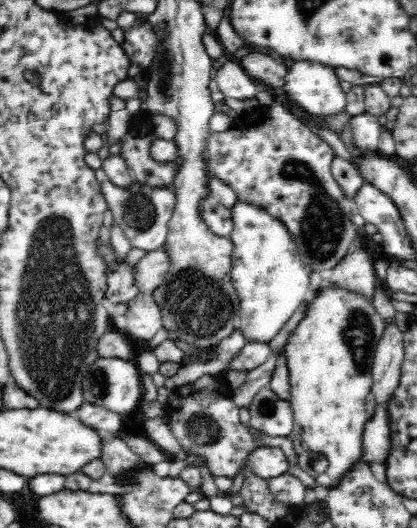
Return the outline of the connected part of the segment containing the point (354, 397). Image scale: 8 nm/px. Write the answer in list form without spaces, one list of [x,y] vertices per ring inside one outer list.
[[[327,286],[307,305],[305,318],[289,334],[283,348],[290,382],[290,407],[294,412],[292,440],[300,467],[312,454],[321,454],[329,465],[322,474],[307,467],[316,484],[335,488],[361,460],[367,413],[365,397],[372,387],[372,366],[386,322],[361,295]]]

